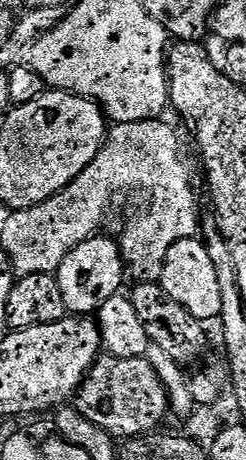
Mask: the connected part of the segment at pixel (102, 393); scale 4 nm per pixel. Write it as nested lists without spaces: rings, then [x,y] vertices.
[[[110,354],[102,355],[94,360],[92,368],[85,374],[80,388],[75,393],[75,408],[86,420],[90,420],[95,426],[108,432],[114,438],[137,438],[144,435],[143,432],[152,433],[157,423],[167,415],[170,407],[169,398],[165,393],[163,382],[158,378],[155,369],[145,358],[116,358]]]

